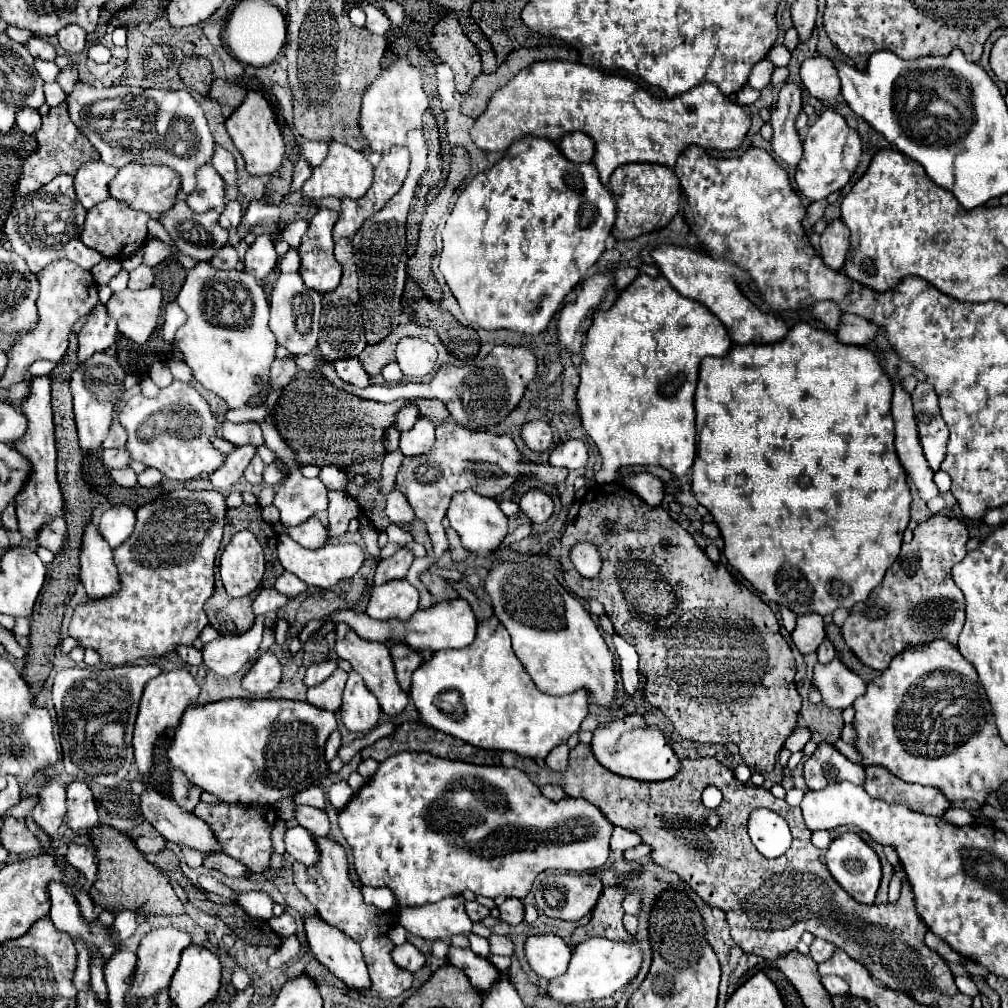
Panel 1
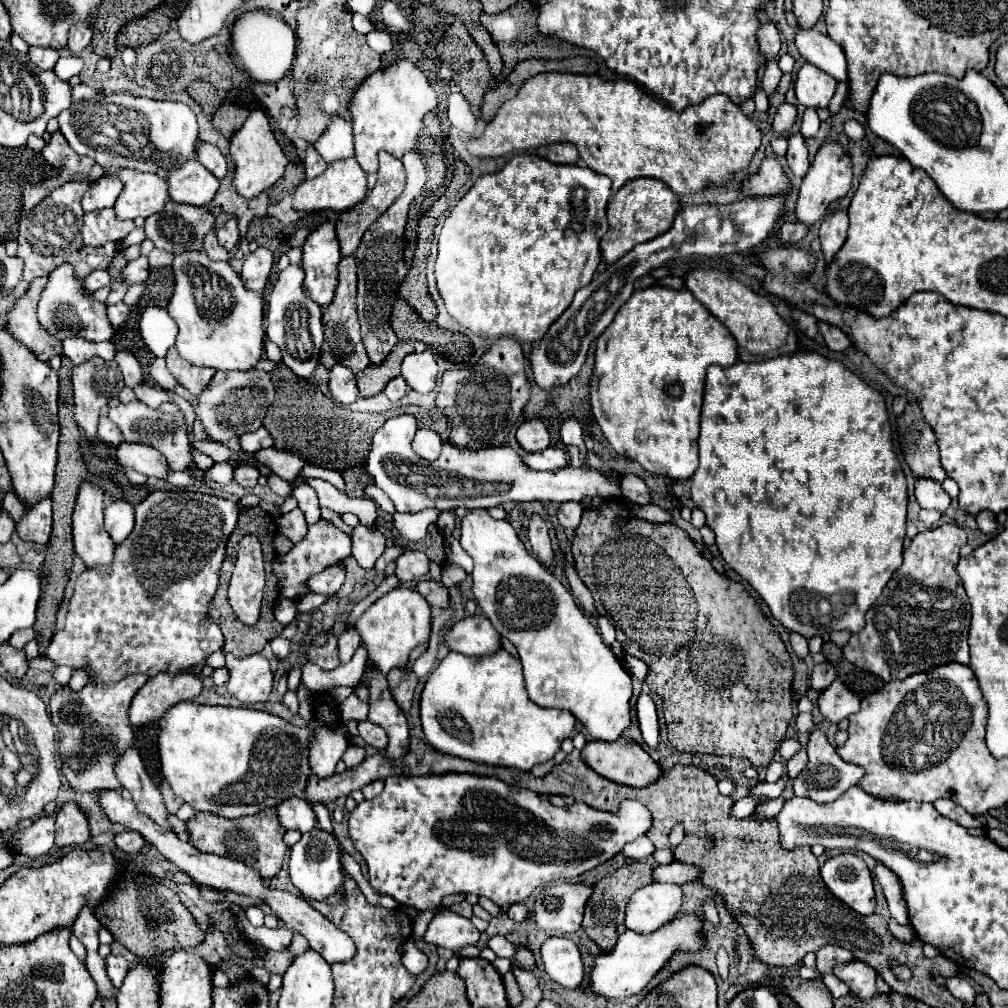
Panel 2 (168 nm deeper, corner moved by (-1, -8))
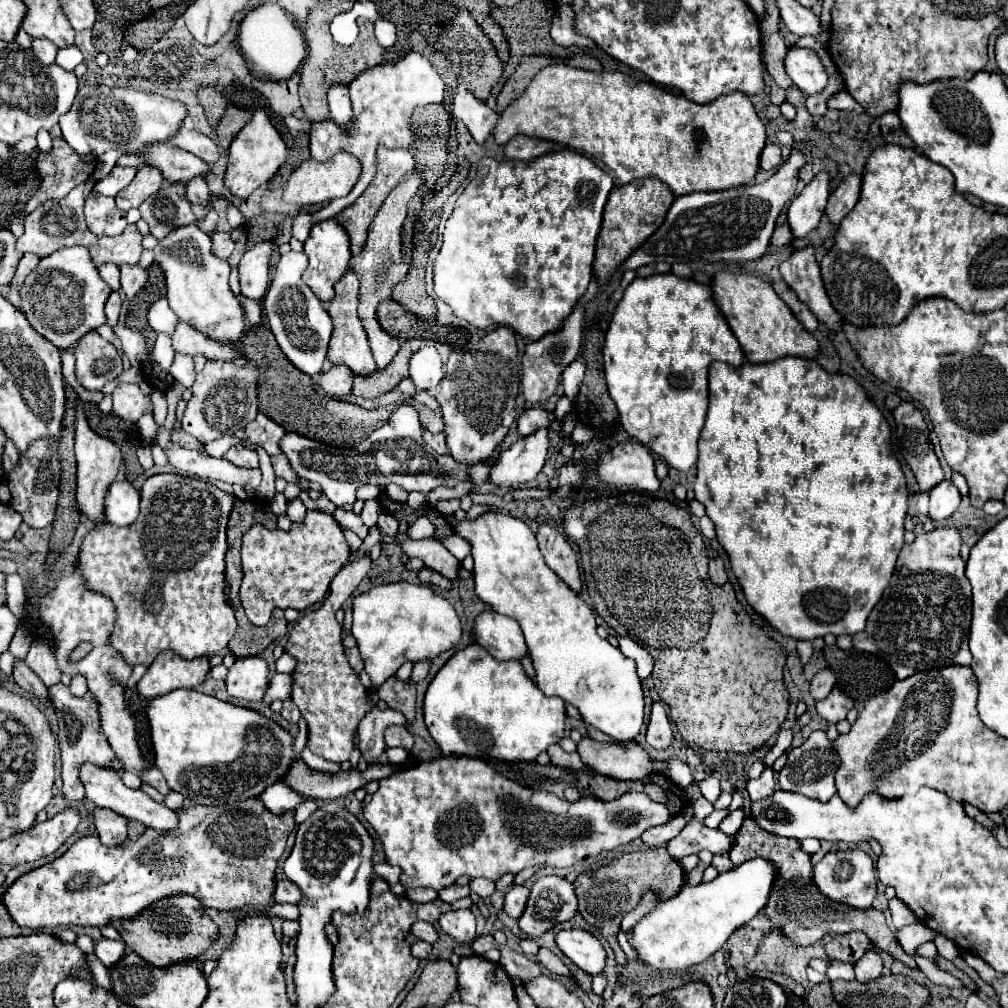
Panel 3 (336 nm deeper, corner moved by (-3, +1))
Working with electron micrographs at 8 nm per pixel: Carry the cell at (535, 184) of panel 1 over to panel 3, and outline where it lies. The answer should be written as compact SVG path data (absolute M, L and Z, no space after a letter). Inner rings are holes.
M562 149L562 151L552 151L546 155L540 155L532 161L518 161L518 159L504 159L504 161L496 161L496 159L482 159L478 163L478 171L476 177L468 183L468 187L462 191L462 195L456 201L456 207L452 211L452 215L446 221L446 233L442 239L442 249L434 261L434 293L452 307L452 311L460 317L466 319L468 323L472 323L478 329L488 329L488 327L496 327L496 325L506 325L510 329L514 329L516 333L520 333L522 337L528 339L540 339L546 333L556 331L564 317L570 315L572 307L578 303L578 299L584 295L590 279L592 279L592 263L594 263L594 249L596 249L596 237L602 225L602 211L606 205L606 199L610 195L614 181L608 173L604 173L592 159L584 157L578 151L572 149Z

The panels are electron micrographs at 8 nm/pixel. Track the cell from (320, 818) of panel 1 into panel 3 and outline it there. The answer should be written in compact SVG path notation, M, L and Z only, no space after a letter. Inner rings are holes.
M278 781L278 785L270 785L270 789L266 789L266 793L262 793L260 799L266 805L266 809L270 809L276 815L294 811L304 801L304 797L290 789L284 781Z

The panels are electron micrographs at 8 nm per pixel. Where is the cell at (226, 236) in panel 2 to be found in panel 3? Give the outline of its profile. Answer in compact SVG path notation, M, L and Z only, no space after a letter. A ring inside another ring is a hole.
M216 231L214 235L212 235L212 253L216 255L216 257L222 257L222 259L228 259L230 257L230 253L234 251L234 241L232 241L232 237L230 237L230 233L226 233L226 231Z

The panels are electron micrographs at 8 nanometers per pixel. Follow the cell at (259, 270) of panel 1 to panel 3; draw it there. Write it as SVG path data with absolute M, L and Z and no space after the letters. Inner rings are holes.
M262 241L242 255L238 273L240 273L240 287L242 287L244 297L256 299L256 301L264 297L270 283L268 267L270 267L272 249L274 247L270 241Z

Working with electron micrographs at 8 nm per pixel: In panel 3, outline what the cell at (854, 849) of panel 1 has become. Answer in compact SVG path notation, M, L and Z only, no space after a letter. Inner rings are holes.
M848 849L848 851L830 851L824 855L820 863L814 865L814 881L818 889L830 897L832 901L852 905L856 909L868 909L872 907L872 901L876 897L876 871L874 861L868 853L860 849Z

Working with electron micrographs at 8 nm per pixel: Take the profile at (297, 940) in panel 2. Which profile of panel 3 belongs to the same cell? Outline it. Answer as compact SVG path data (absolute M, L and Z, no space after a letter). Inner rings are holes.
M274 905L272 907L272 911L270 911L270 915L278 915L278 917L284 917L284 919L294 919L294 921L298 921L300 919L300 911L298 911L298 907L294 905Z

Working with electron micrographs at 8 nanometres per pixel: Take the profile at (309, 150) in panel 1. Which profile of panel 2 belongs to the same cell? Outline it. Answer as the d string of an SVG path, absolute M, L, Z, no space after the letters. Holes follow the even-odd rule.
M332 118L324 134L316 142L316 150L326 162L336 162L354 156L352 124L344 118Z

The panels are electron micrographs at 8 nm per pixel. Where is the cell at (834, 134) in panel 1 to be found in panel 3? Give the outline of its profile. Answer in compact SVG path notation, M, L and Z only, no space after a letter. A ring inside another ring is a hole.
M820 171L802 193L788 207L788 223L794 237L804 237L818 227L818 221L824 213L828 195L830 195L830 173Z

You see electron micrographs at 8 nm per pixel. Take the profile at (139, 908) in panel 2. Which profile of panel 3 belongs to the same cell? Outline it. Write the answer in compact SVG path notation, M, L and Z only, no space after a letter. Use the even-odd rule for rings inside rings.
M174 895L152 903L138 917L116 921L112 927L120 933L126 947L138 955L142 955L148 963L156 967L166 967L174 961L186 961L198 957L206 951L212 941L218 937L218 927L210 917L204 917L204 907L190 895Z

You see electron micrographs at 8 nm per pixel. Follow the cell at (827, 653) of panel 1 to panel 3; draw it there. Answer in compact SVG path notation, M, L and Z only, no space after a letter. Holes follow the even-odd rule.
M828 667L822 669L822 671L818 671L818 673L814 675L814 679L810 681L810 693L812 693L812 697L814 697L816 701L824 699L824 697L832 691L834 683L836 683L836 677L834 677L834 673L832 673Z

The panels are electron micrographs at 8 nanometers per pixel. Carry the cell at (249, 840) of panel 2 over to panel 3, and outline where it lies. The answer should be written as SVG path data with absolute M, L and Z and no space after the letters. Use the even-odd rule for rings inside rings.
M190 799L184 803L184 811L178 815L180 825L174 833L158 835L154 829L146 829L136 841L126 839L122 845L106 847L96 835L78 839L62 857L46 863L30 873L20 875L4 893L2 903L8 909L12 921L28 929L44 927L102 927L114 919L136 917L146 905L162 897L186 893L196 897L204 907L238 911L248 905L268 903L274 891L276 863L284 853L286 837L294 829L294 813L274 815L260 799L240 801L236 811L224 807L206 807Z

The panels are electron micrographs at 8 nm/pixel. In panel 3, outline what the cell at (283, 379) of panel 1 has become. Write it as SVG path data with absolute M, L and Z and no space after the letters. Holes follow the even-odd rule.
M206 361L192 385L192 399L186 405L182 427L200 443L214 441L222 435L234 435L258 415L258 369L248 363Z

